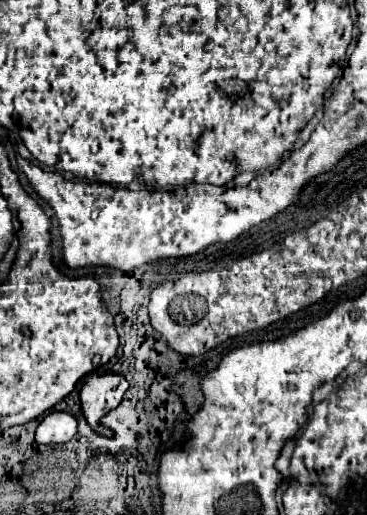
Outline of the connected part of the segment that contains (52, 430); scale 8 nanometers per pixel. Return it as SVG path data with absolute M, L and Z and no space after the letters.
M65 412L47 414L35 432L37 444L65 444L77 434L77 420Z

